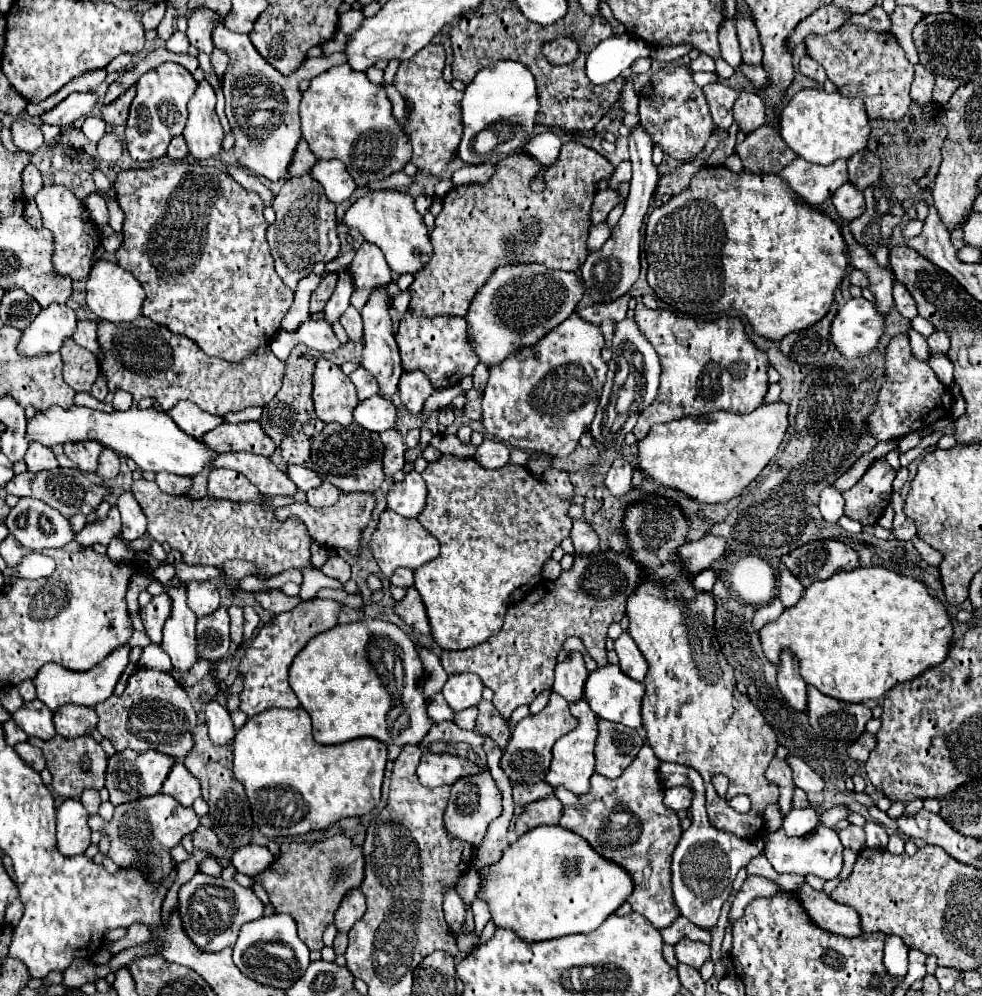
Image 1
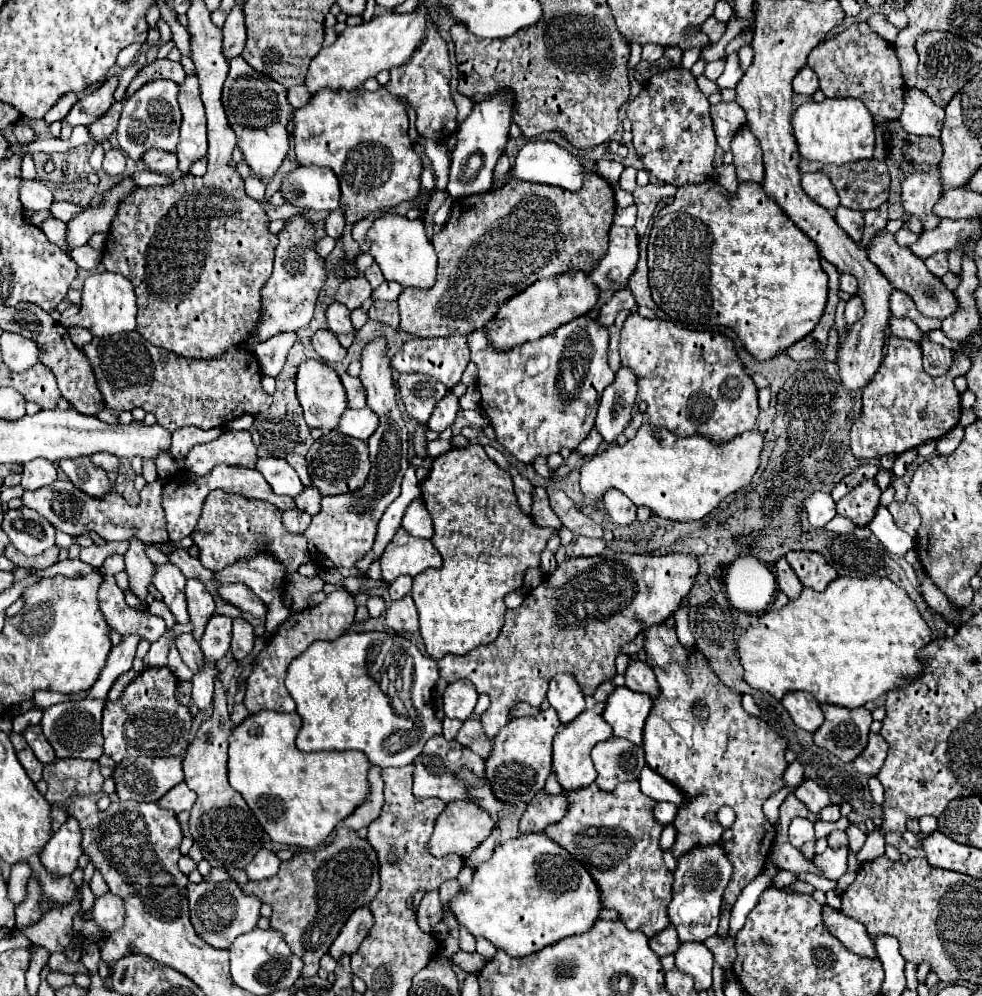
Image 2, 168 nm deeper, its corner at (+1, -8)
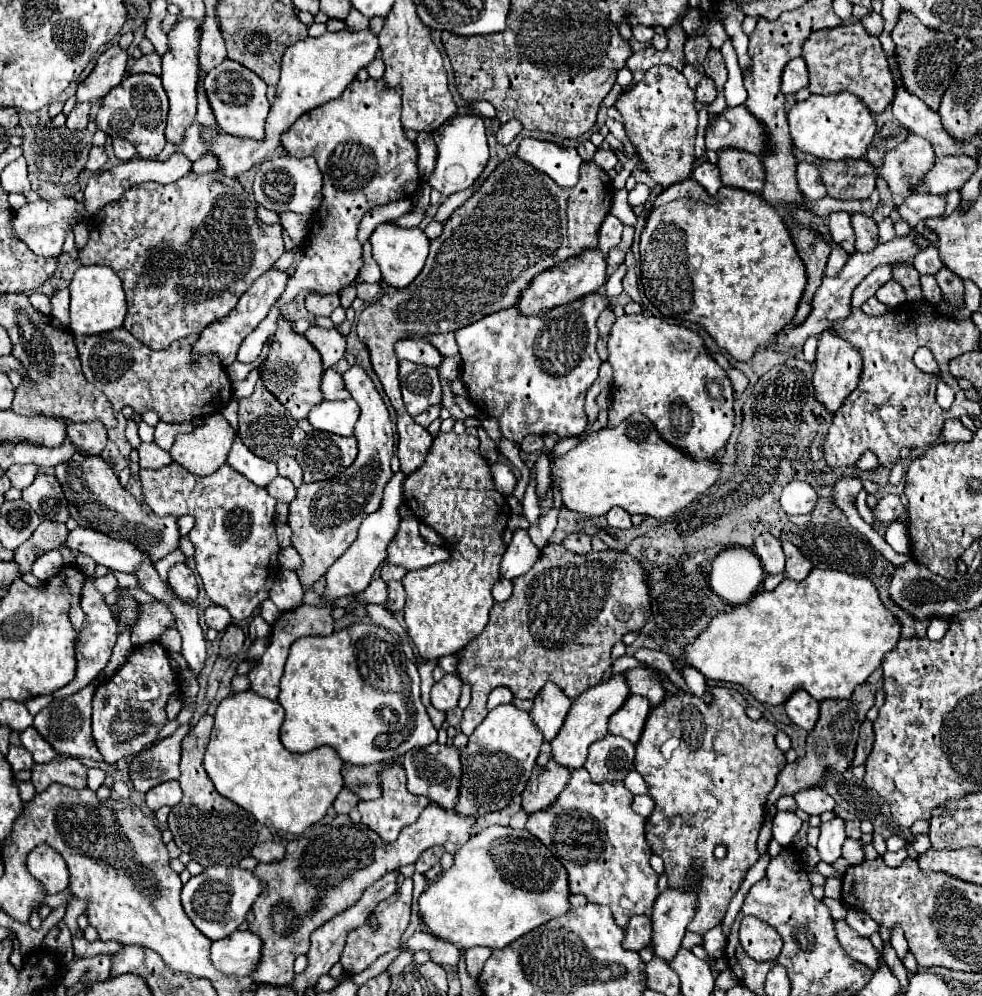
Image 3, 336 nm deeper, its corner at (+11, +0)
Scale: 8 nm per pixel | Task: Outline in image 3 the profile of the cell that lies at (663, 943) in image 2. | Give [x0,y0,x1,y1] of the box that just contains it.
[623,916,653,950]

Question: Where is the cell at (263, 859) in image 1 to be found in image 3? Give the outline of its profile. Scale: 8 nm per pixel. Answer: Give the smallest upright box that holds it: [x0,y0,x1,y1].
[251,842,285,862]

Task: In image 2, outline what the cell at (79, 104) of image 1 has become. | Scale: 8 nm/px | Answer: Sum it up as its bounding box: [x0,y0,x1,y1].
[65,76,119,126]

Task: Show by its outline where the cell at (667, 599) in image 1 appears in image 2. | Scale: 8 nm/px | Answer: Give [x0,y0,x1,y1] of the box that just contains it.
[643,624,789,910]

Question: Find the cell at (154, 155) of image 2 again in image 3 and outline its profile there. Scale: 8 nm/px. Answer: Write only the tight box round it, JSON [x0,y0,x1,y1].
[113,138,137,160]

